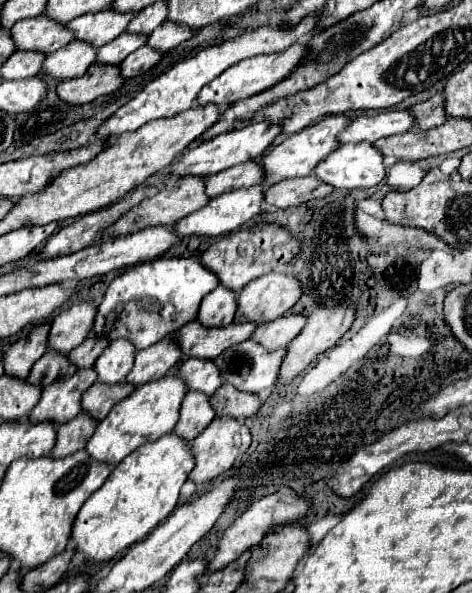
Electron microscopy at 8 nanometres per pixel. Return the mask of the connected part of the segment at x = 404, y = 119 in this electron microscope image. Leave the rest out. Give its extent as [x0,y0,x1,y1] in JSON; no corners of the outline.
[337,110,415,142]

